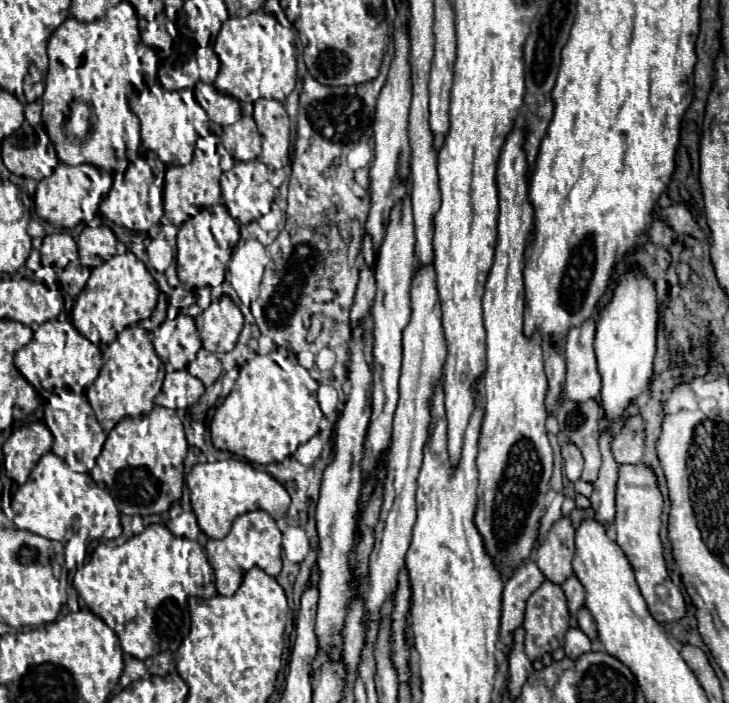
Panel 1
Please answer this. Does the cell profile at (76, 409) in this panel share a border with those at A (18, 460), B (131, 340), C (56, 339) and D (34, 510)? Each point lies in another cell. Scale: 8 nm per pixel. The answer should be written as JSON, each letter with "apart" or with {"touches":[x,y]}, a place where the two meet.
{"A":{"touches":[51,433]},"B":{"touches":[95,416]},"C":{"touches":[59,391]},"D":{"touches":[64,460]}}

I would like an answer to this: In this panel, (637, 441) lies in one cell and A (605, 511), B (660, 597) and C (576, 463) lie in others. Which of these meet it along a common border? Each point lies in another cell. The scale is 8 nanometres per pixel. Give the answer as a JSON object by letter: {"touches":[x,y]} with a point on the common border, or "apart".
{"A":{"touches":[612,452]},"B":{"touches":[630,462]},"C":"apart"}

